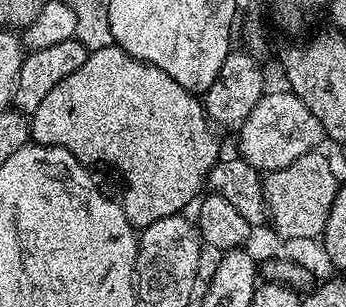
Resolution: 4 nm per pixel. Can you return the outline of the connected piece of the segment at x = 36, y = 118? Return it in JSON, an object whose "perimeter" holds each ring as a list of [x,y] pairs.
{"perimeter":[[[109,46],[95,51],[93,48],[76,73],[68,73],[60,85],[52,85],[48,97],[44,97],[29,116],[30,137],[35,143],[68,149],[81,163],[107,163],[115,167],[126,182],[126,192],[120,196],[124,213],[136,229],[141,229],[152,225],[152,221],[160,221],[160,217],[185,212],[185,207],[203,194],[210,170],[220,158],[219,132],[206,118],[203,100],[195,92],[172,81],[164,69],[132,58],[120,46]]]}

